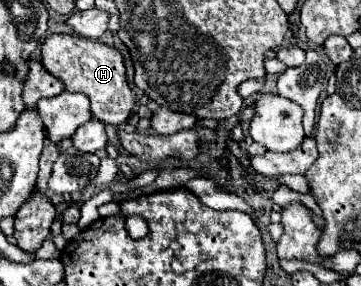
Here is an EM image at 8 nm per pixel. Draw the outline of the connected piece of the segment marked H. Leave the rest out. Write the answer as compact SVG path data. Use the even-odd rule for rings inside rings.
M50 35L42 45L42 65L58 77L68 91L80 91L90 99L92 115L106 125L122 125L128 121L136 95L128 85L124 59L118 49L102 43L90 41L76 35Z

